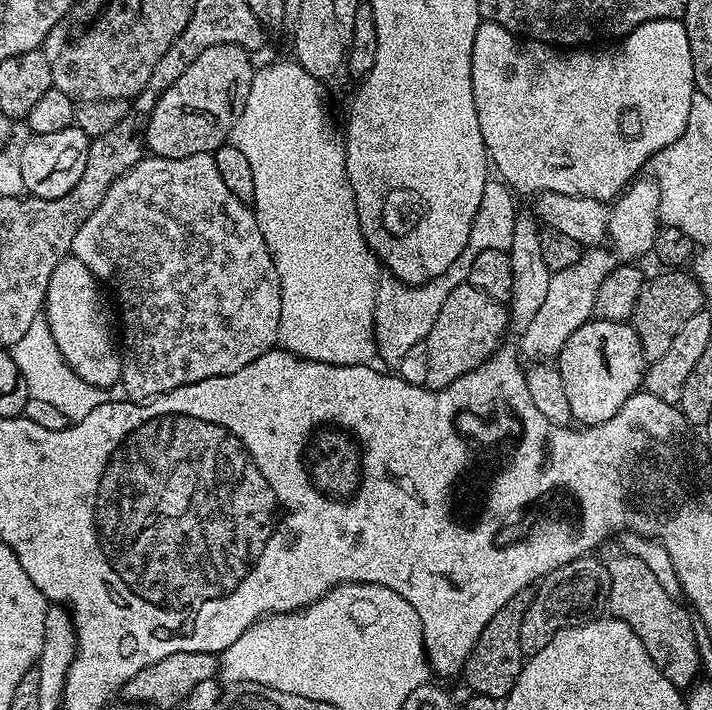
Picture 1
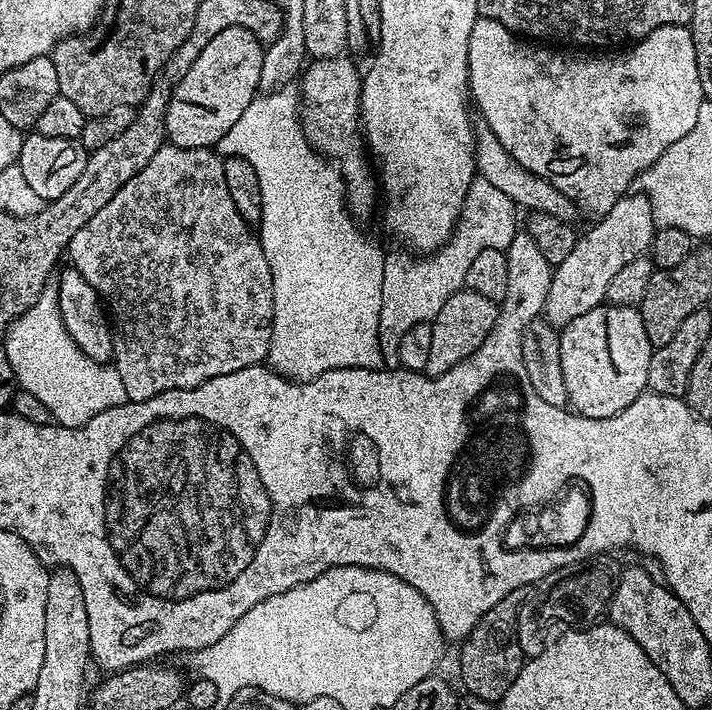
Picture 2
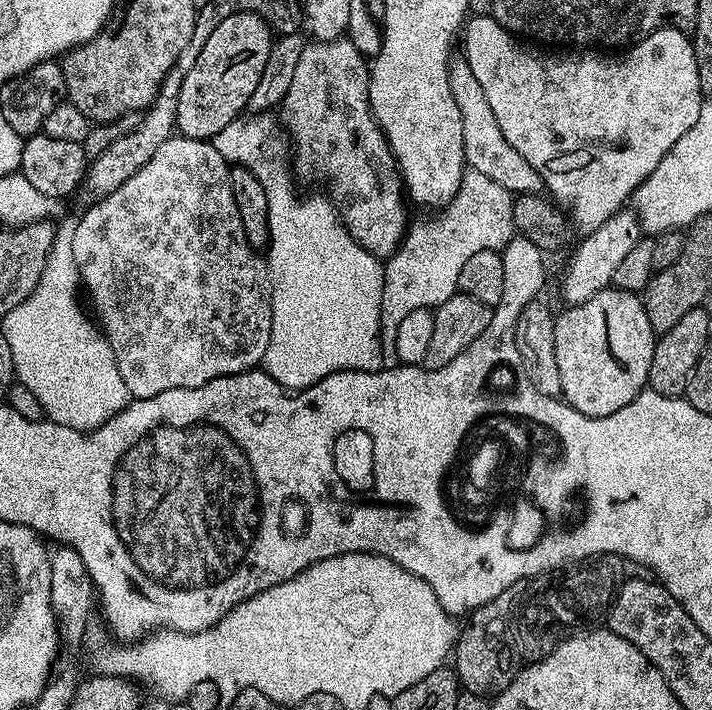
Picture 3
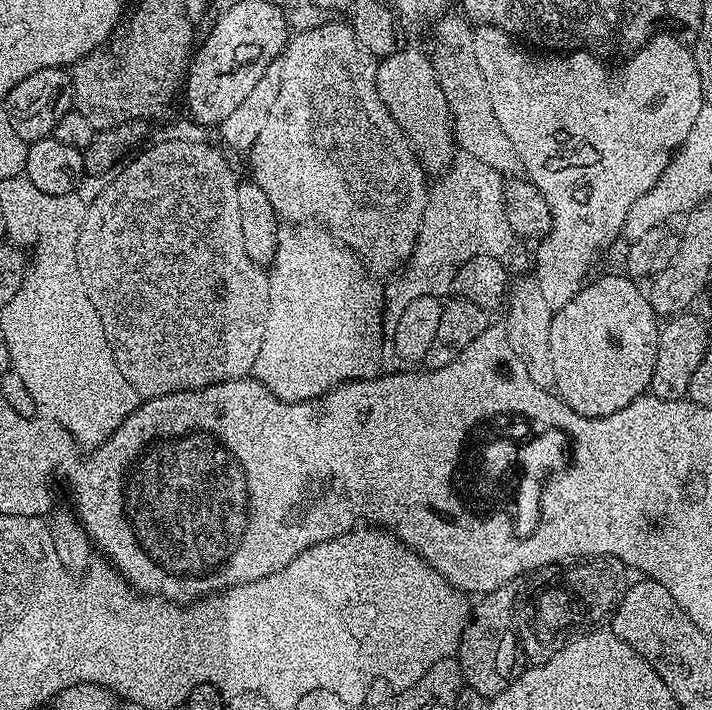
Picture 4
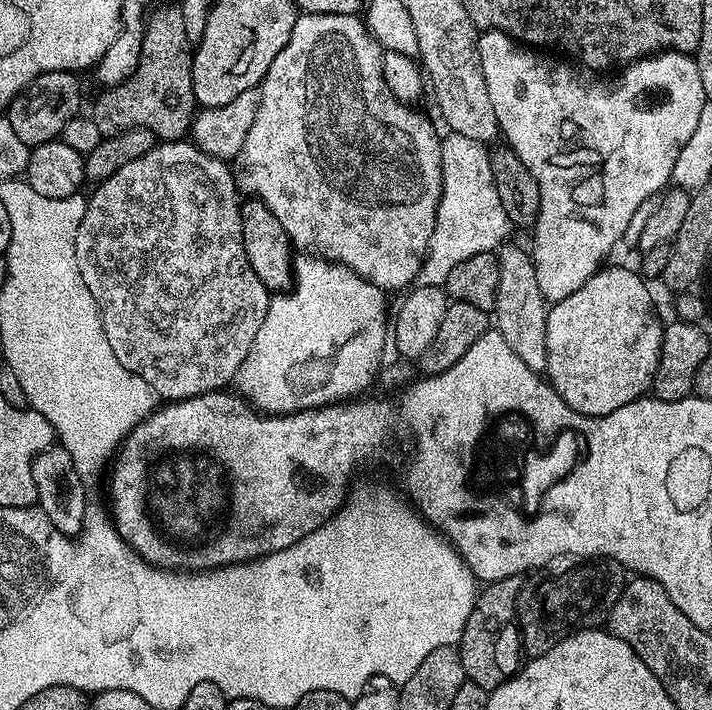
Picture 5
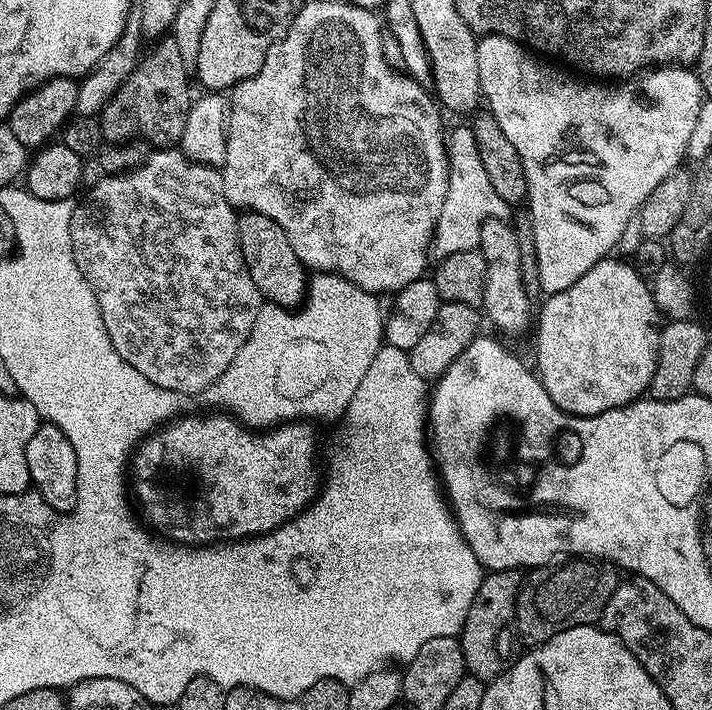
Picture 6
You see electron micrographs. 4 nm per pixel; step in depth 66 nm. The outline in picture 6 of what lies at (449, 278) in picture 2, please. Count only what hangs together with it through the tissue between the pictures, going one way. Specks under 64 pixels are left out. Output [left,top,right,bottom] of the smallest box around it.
[432,127,510,258]

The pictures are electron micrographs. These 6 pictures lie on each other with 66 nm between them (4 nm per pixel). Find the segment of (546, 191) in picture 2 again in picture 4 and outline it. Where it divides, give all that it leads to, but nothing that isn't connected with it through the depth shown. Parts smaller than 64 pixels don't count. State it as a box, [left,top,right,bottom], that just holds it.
[430,14,522,173]

